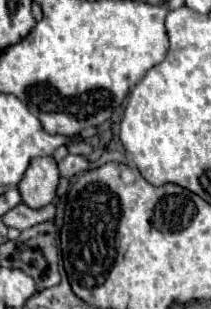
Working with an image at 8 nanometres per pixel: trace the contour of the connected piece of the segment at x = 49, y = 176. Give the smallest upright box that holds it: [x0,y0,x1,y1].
[18,157,58,209]

